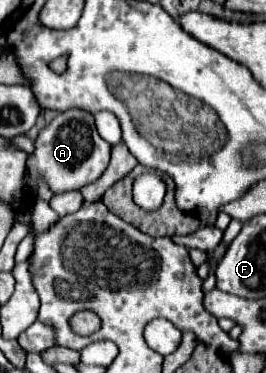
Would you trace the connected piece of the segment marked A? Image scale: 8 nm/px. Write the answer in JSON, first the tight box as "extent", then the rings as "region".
{"extent":[27,109,111,197],"region":[[[69,109],[59,113],[45,129],[41,129],[35,141],[35,153],[27,159],[27,185],[33,197],[37,195],[37,177],[43,177],[53,193],[65,193],[81,189],[97,181],[109,165],[111,145],[99,137],[95,119],[89,111]]]}

